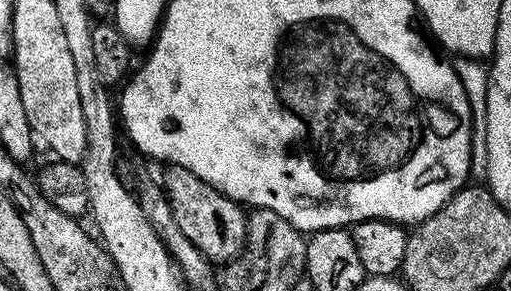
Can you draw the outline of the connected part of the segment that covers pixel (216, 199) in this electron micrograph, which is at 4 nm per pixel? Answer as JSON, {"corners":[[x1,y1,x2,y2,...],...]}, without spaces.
{"corners":[[173,165,167,166,165,171,164,190,170,201,170,211,184,237,188,237,188,241,192,241,211,264,218,265,236,258,246,243,247,212,227,195,208,185,208,181,196,177,196,173]]}

